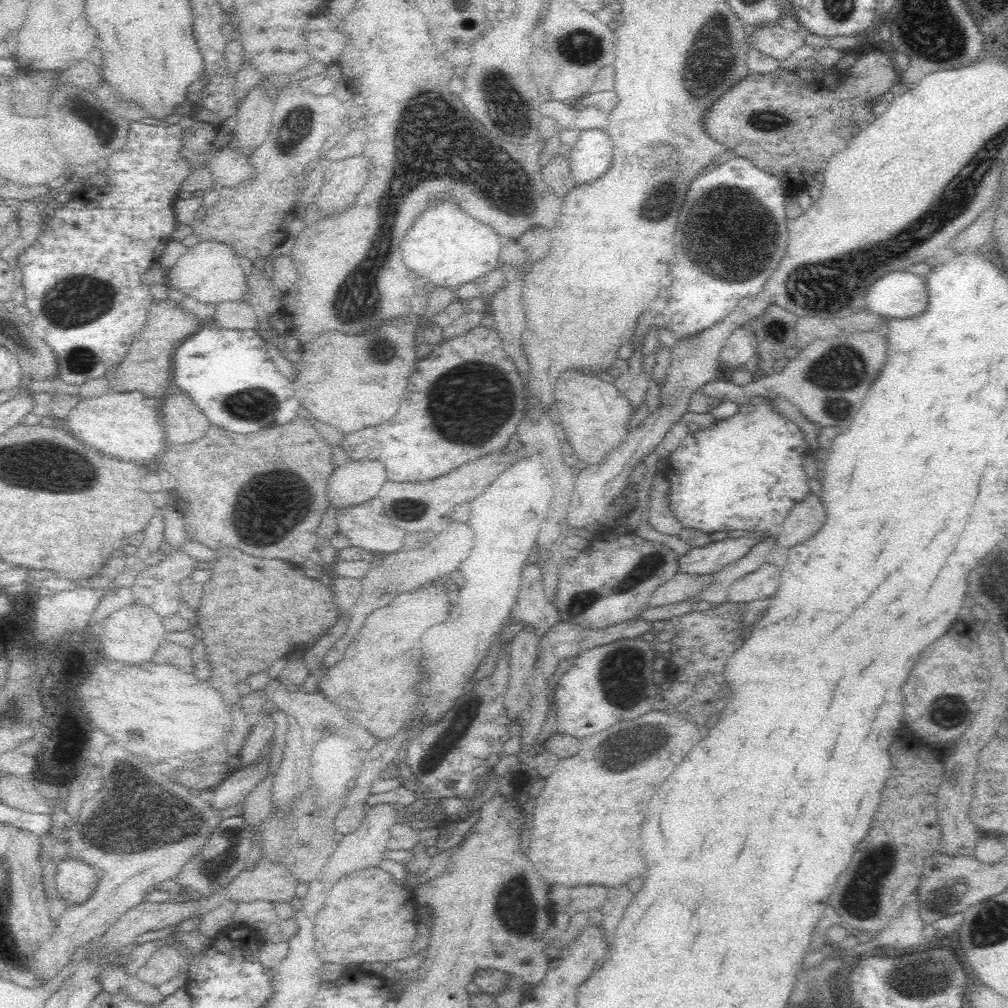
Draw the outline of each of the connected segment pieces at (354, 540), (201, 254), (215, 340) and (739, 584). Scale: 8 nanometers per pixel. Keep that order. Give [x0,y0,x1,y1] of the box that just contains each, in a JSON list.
[[336,498,406,552],[166,240,249,302],[174,319,300,434],[727,564,780,602]]

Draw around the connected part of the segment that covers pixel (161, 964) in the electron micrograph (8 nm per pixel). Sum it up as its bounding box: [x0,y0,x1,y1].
[136,945,192,986]

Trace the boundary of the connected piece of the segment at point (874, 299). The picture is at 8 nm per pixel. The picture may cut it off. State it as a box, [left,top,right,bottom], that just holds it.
[866,272,926,318]

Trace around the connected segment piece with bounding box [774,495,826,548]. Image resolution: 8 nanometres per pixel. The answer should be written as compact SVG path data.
M808 496L802 502L790 510L790 514L784 518L778 536L774 537L780 546L796 546L800 542L806 542L810 536L814 536L826 520L826 512L822 502L816 496Z

